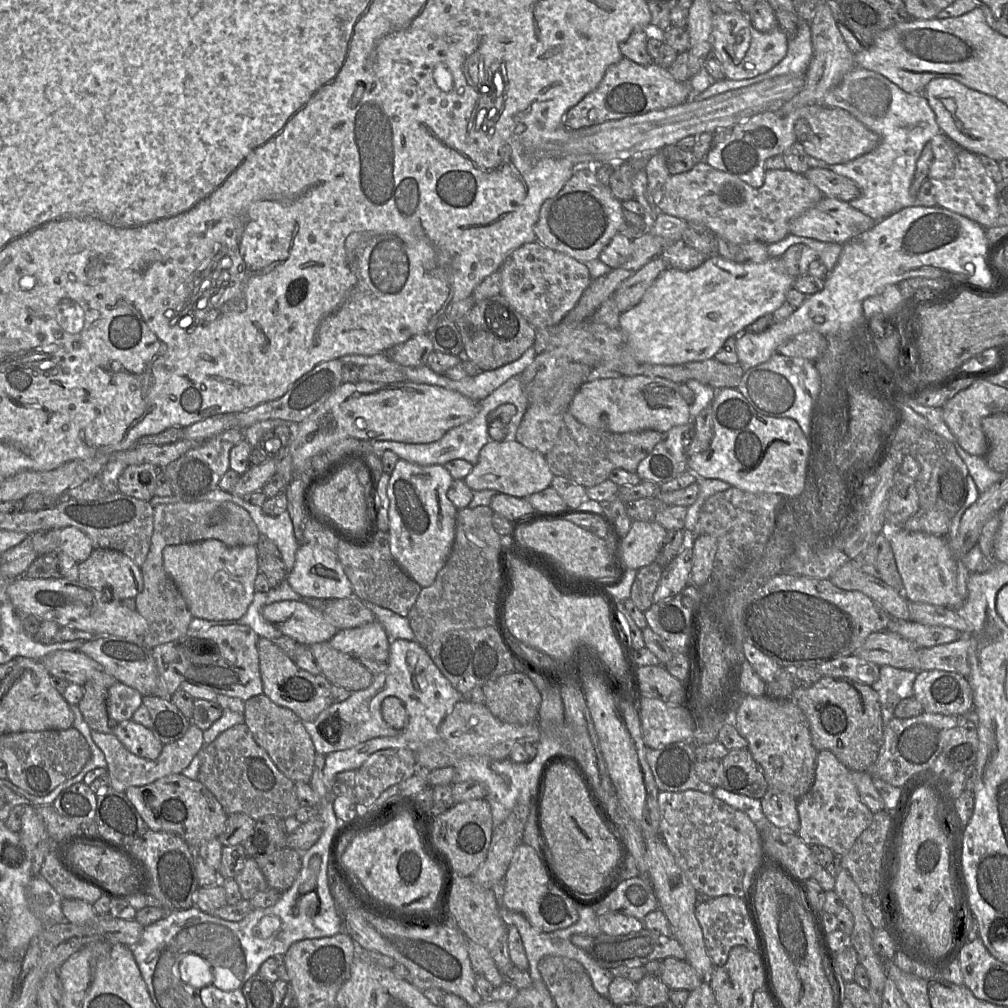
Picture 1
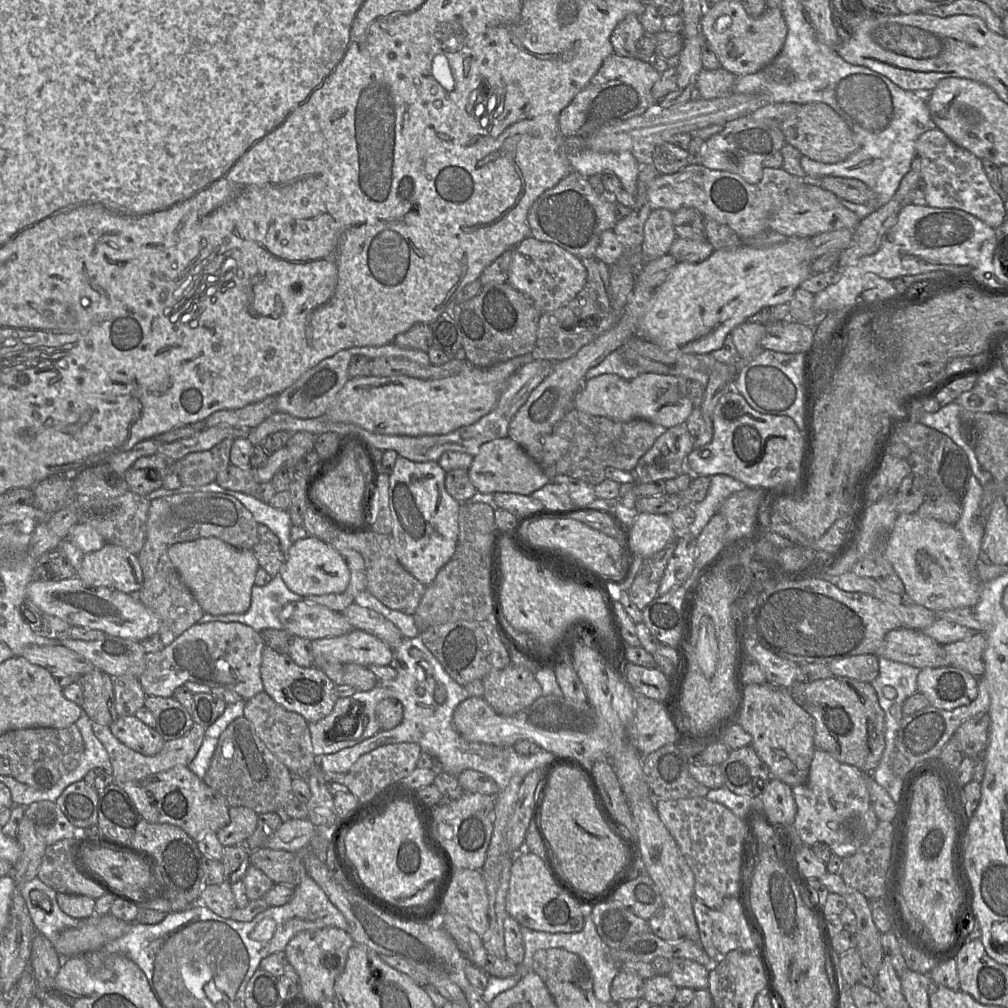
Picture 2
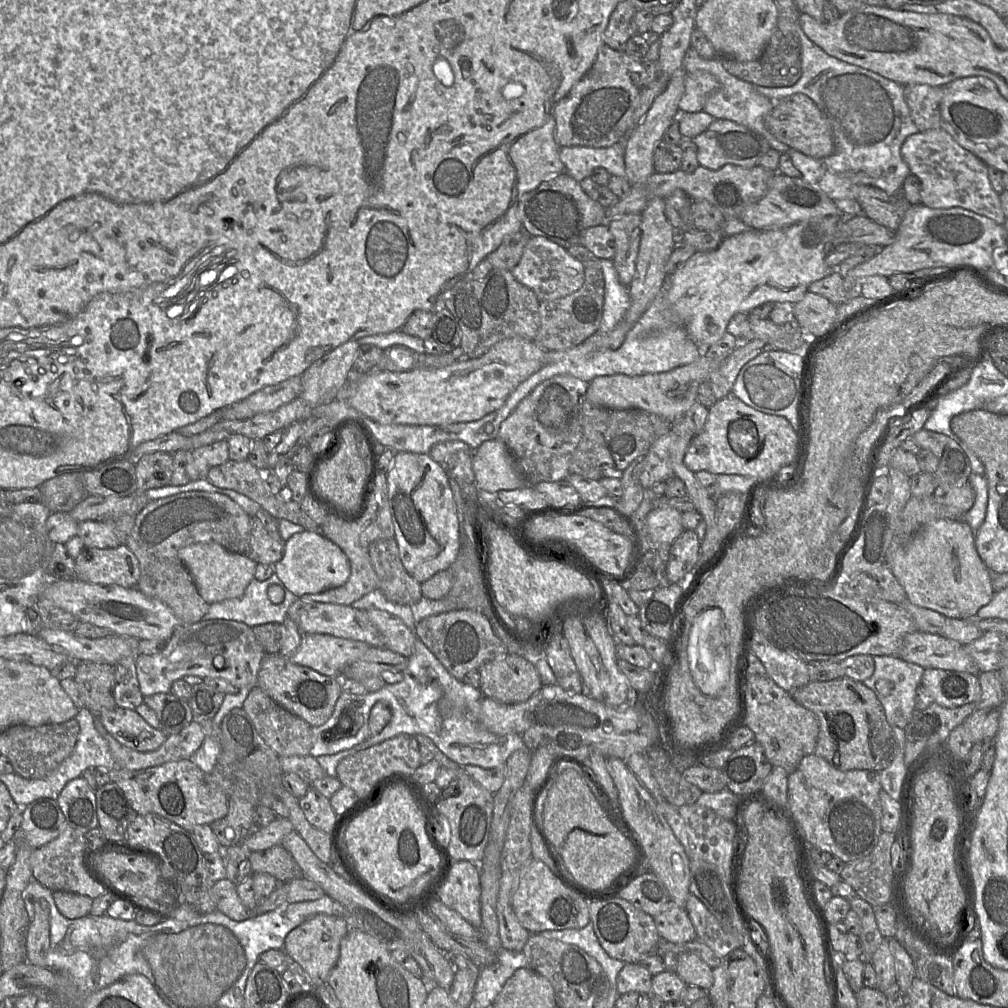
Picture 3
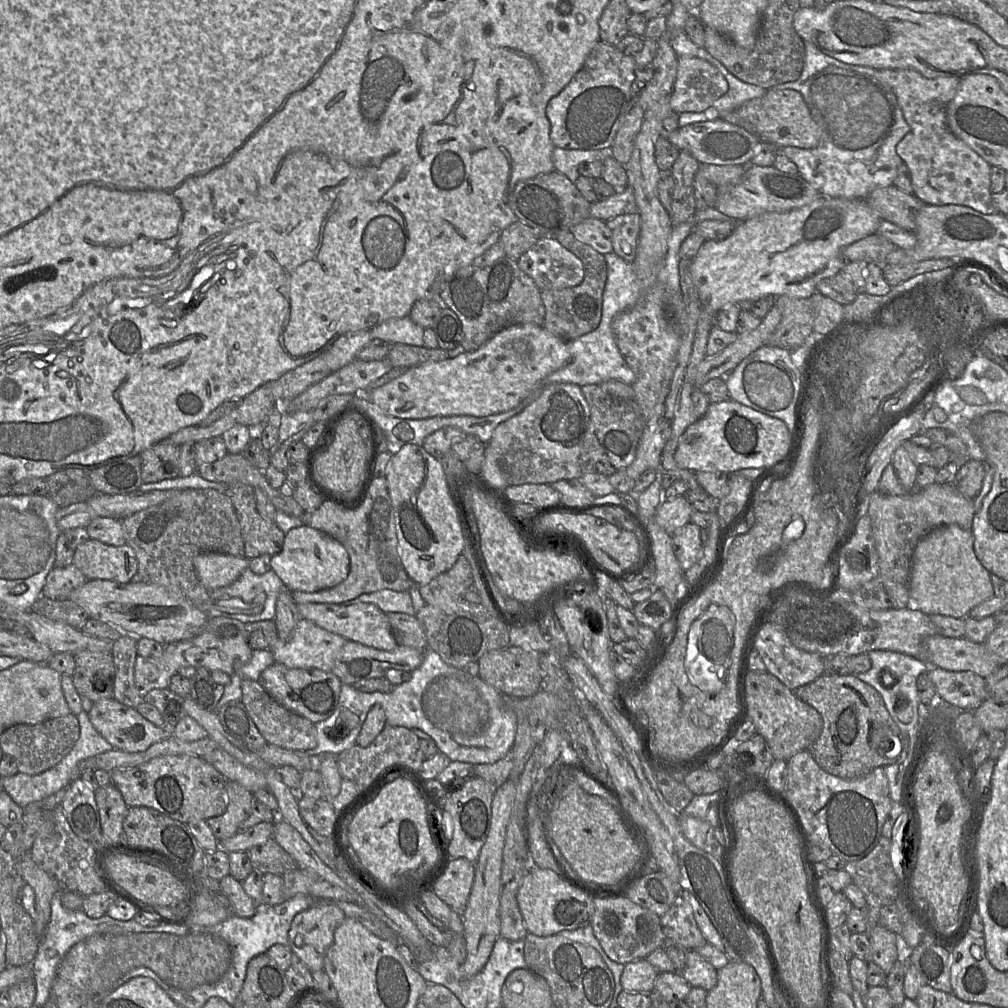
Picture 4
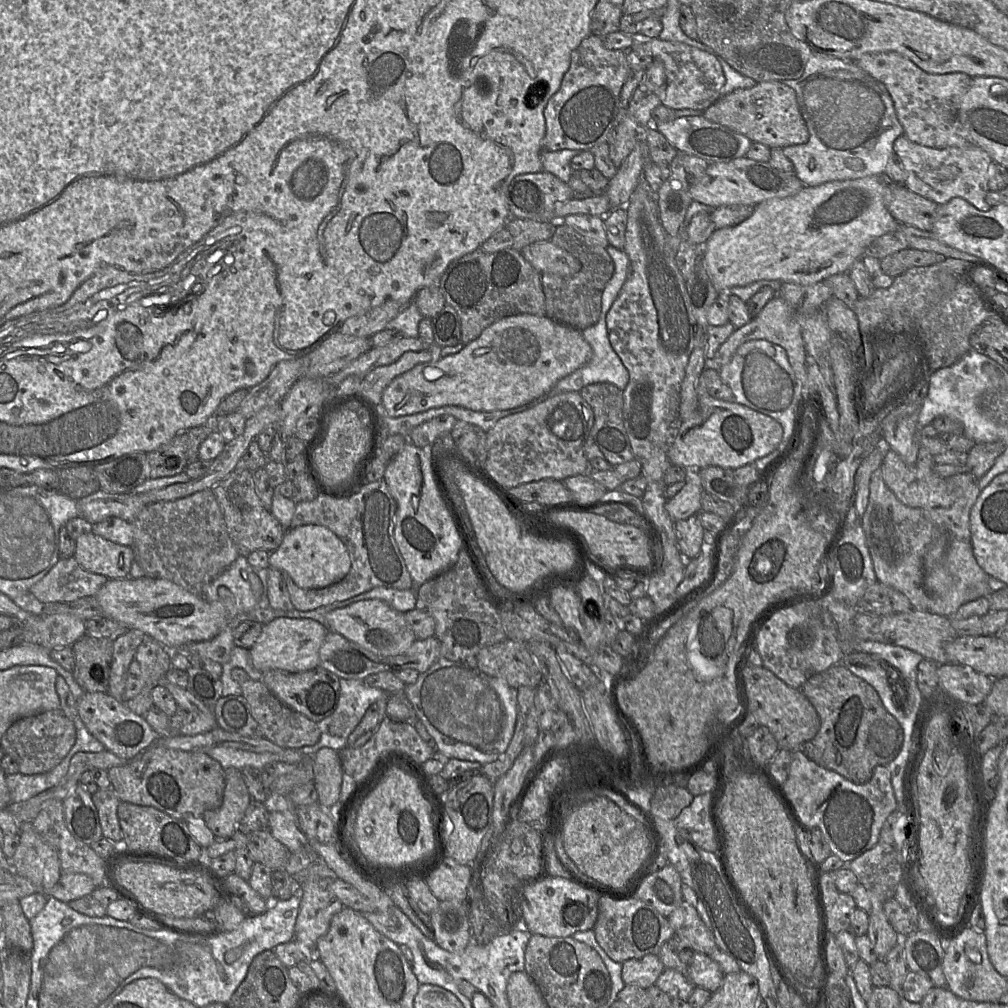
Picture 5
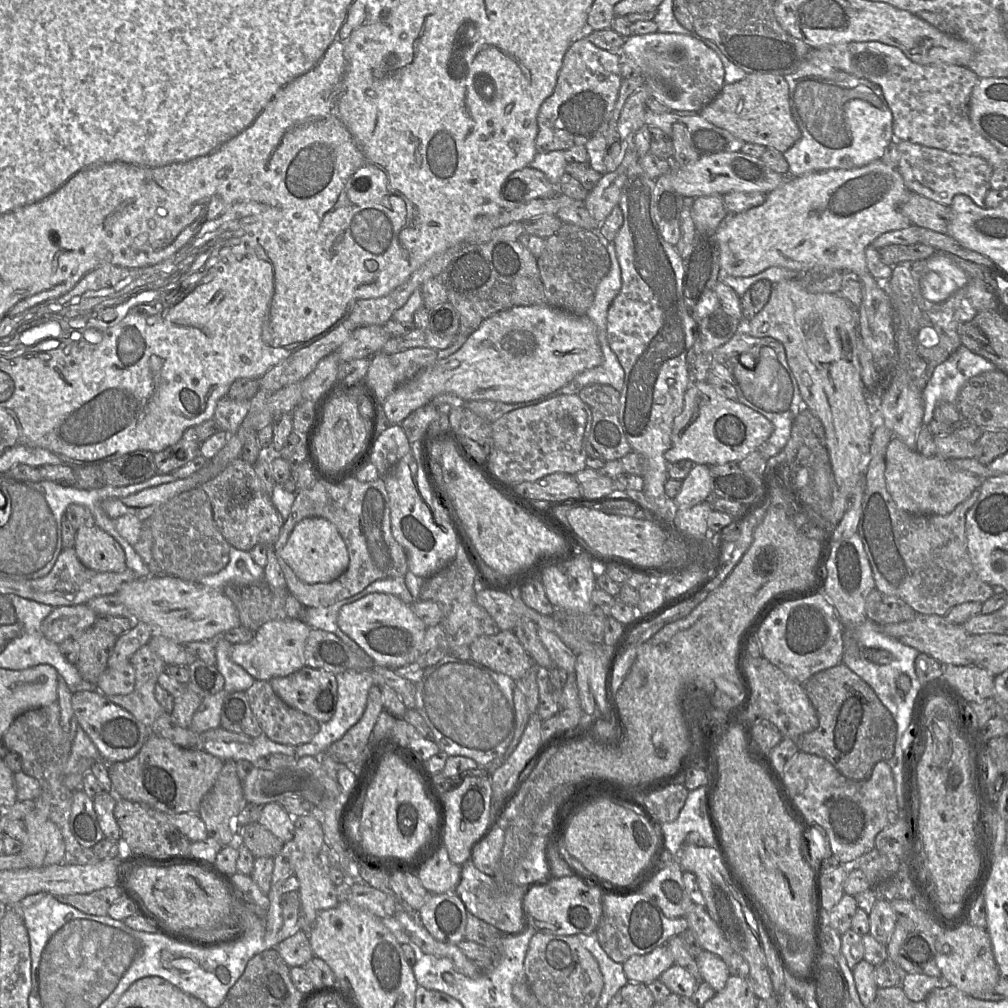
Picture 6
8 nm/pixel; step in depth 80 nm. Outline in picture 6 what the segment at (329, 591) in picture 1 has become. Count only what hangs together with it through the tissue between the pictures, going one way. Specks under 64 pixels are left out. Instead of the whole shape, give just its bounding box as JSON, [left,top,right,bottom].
[280,517,349,584]

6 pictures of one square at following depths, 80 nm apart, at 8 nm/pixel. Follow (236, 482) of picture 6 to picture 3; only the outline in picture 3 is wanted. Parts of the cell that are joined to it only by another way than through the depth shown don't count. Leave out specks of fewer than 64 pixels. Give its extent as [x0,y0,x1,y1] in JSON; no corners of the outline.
[248,517,285,565]

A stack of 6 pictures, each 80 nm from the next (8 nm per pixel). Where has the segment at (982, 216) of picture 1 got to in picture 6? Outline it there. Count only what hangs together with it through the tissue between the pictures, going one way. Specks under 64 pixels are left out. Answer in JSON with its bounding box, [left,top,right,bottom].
[897,141,994,208]

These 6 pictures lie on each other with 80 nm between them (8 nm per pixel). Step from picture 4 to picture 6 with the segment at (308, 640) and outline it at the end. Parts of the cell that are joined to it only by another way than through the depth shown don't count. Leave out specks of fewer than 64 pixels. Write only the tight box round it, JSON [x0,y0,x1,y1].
[230,619,311,681]

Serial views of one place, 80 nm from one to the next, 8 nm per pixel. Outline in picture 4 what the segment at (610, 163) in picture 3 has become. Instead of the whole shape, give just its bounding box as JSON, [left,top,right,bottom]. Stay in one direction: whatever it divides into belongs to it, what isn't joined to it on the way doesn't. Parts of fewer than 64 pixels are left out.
[552,147,611,183]

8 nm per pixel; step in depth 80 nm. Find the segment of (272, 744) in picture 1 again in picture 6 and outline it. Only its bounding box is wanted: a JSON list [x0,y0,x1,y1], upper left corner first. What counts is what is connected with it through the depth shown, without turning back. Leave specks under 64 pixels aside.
[245,680,320,746]

